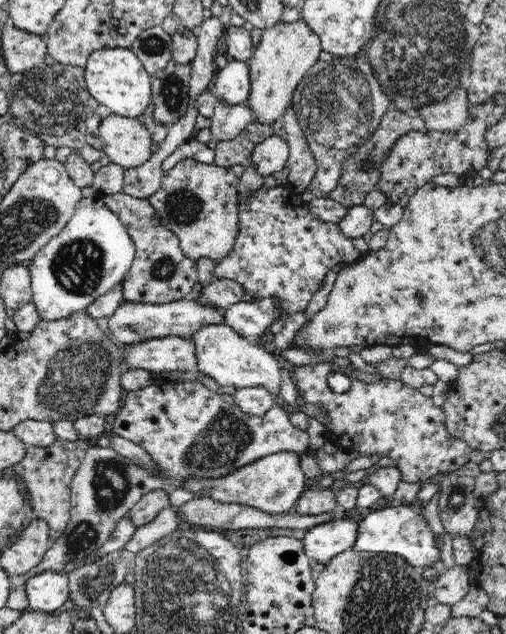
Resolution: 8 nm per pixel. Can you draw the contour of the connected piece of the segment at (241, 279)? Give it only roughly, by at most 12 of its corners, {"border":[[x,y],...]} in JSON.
{"border":[[292,186],[237,195],[240,234],[216,266],[277,300],[271,349],[337,264],[368,255]]}

